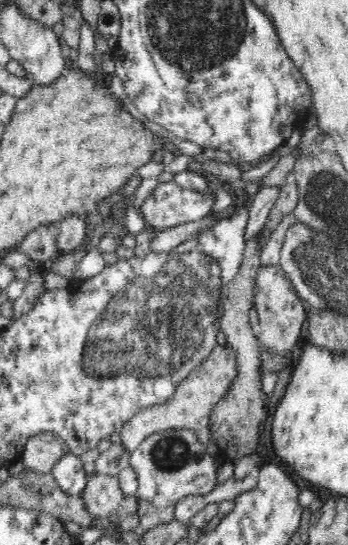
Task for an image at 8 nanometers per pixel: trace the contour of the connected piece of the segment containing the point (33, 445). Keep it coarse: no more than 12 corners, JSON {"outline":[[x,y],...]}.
{"outline":[[43,431],[27,439],[21,460],[50,474],[68,453],[59,434]]}

